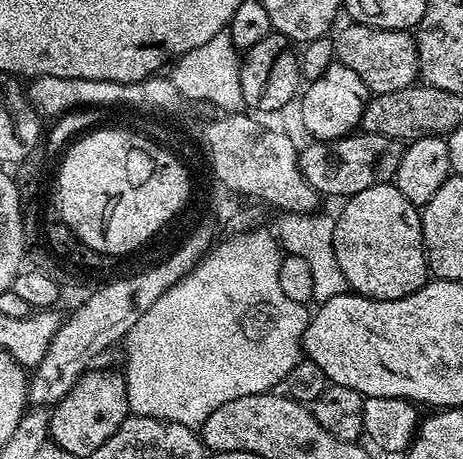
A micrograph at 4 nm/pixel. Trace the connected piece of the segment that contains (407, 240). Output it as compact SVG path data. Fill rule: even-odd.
M385 181L376 183L370 189L362 189L362 193L347 196L344 208L341 209L340 215L335 216L336 228L334 229L334 253L337 254L338 265L345 274L349 288L357 295L365 295L367 299L401 299L410 293L414 293L419 287L423 287L429 282L430 272L428 269L428 257L424 250L424 234L422 233L422 225L420 224L421 212L410 201L406 201L406 197L402 197L400 190L391 182Z

